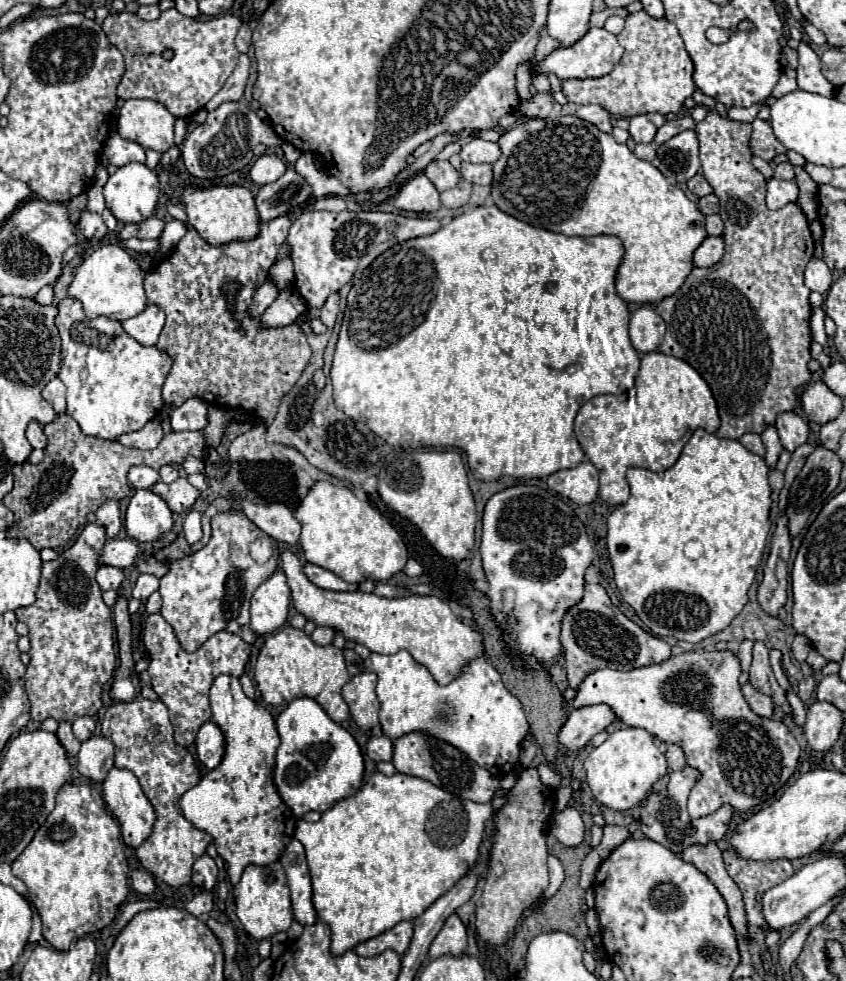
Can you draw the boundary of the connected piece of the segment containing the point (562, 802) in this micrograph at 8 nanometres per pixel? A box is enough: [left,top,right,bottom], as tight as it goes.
[555,787,573,811]

